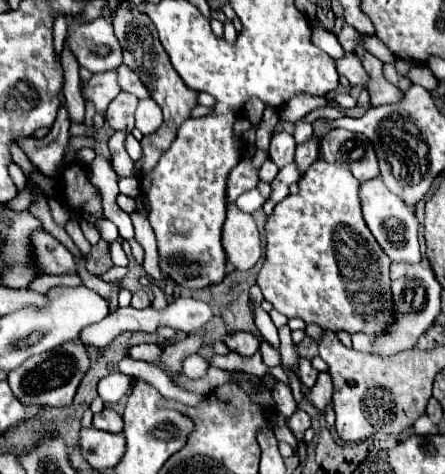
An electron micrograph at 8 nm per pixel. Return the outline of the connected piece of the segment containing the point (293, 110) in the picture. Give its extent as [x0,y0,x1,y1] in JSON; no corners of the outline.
[279,93,327,121]

